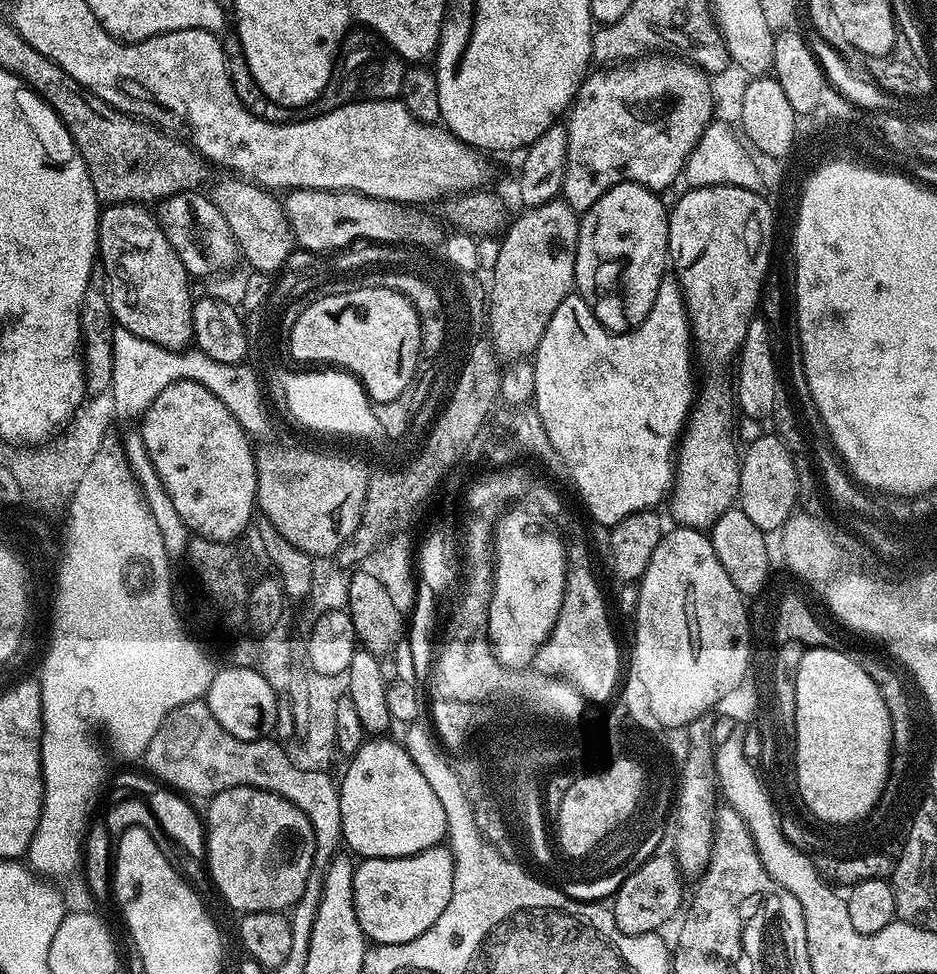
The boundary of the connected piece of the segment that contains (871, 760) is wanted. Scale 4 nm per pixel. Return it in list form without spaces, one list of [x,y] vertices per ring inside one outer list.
[[[839,647],[809,648],[805,651],[801,660],[801,666],[797,671],[796,680],[796,719],[794,730],[796,730],[796,748],[794,744],[794,755],[796,757],[796,777],[798,778],[798,790],[818,818],[822,818],[829,826],[837,824],[853,824],[855,820],[860,820],[867,816],[876,803],[880,801],[884,786],[888,780],[889,760],[892,758],[892,748],[894,745],[894,723],[887,712],[886,702],[880,692],[879,685],[869,672],[867,667],[862,666],[856,660],[851,660],[844,652],[839,652]]]

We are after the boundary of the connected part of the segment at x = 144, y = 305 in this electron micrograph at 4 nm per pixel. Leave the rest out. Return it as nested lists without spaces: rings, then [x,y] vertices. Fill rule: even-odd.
[[[124,203],[107,205],[100,213],[100,231],[98,233],[98,260],[102,265],[104,263],[104,276],[108,279],[106,283],[106,291],[108,301],[110,302],[110,310],[112,311],[112,319],[117,325],[126,330],[130,330],[130,334],[138,334],[138,338],[146,338],[146,342],[154,342],[154,346],[162,346],[171,352],[183,352],[193,343],[192,339],[192,306],[194,303],[194,295],[192,296],[192,288],[188,271],[182,266],[182,262],[178,258],[178,254],[170,246],[170,242],[166,238],[166,234],[162,234],[160,222],[155,215],[147,207],[141,206],[139,203]]]

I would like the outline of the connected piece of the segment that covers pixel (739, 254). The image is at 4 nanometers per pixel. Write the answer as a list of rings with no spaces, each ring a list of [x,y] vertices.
[[[723,184],[722,186],[714,186],[713,188],[693,188],[691,190],[685,191],[685,193],[686,193],[685,196],[682,197],[681,200],[678,201],[676,205],[674,205],[674,206],[671,205],[671,208],[670,208],[670,215],[668,218],[668,254],[670,257],[671,271],[674,273],[677,283],[680,284],[680,290],[683,293],[684,306],[685,306],[685,309],[688,314],[688,322],[690,325],[690,336],[691,336],[691,339],[694,341],[694,356],[695,356],[695,359],[698,361],[698,372],[699,372],[699,375],[701,372],[701,374],[704,375],[704,377],[702,377],[701,380],[699,377],[698,395],[695,397],[694,407],[691,409],[691,412],[690,412],[690,419],[687,421],[687,423],[685,423],[683,431],[682,431],[682,435],[679,437],[679,440],[678,440],[678,451],[675,453],[675,456],[674,456],[674,479],[671,482],[670,499],[667,501],[667,504],[669,503],[668,508],[670,511],[672,511],[672,516],[674,519],[676,519],[675,523],[677,525],[679,525],[679,527],[699,528],[701,530],[708,530],[708,529],[711,529],[711,526],[714,522],[718,522],[718,518],[722,518],[722,514],[726,514],[726,510],[728,508],[733,507],[733,505],[735,505],[737,503],[737,500],[738,500],[738,497],[740,494],[740,462],[742,459],[742,452],[741,452],[740,448],[739,448],[739,450],[736,449],[736,436],[734,433],[732,433],[732,410],[733,410],[733,414],[734,414],[734,396],[733,396],[734,380],[733,380],[733,377],[730,375],[730,368],[729,368],[729,372],[728,372],[728,363],[730,363],[731,360],[733,363],[733,361],[735,361],[737,359],[738,353],[740,351],[740,347],[742,346],[742,342],[746,338],[746,330],[748,329],[748,327],[750,326],[750,322],[757,315],[757,312],[758,312],[758,305],[759,305],[759,303],[761,301],[761,297],[762,297],[762,290],[760,290],[760,287],[763,286],[764,275],[766,275],[768,272],[768,231],[770,231],[772,228],[772,224],[771,224],[772,212],[770,209],[768,209],[767,202],[763,200],[763,199],[765,199],[765,197],[763,195],[761,195],[761,193],[751,192],[750,190],[746,190],[745,188],[732,188],[728,184]]]

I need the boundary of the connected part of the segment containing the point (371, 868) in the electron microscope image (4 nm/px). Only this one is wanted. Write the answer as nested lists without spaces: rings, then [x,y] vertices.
[[[447,847],[427,848],[416,856],[397,856],[395,858],[364,858],[355,865],[352,874],[352,898],[356,907],[356,917],[365,937],[376,944],[405,944],[418,934],[430,930],[438,922],[438,914],[446,910],[446,902],[452,897],[454,868],[452,854]]]

